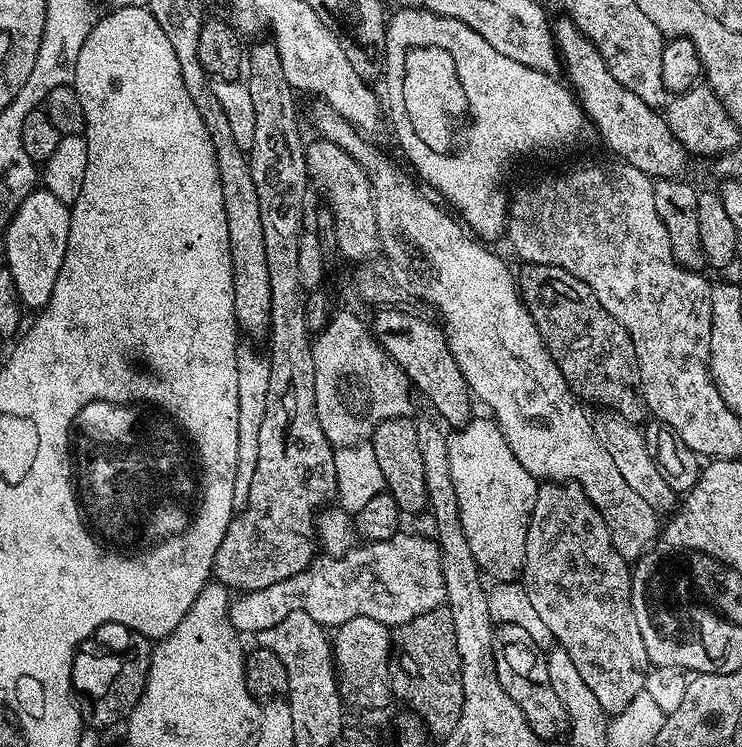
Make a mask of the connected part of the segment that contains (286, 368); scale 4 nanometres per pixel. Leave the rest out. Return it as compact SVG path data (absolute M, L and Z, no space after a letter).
M264 38L261 44L256 44L246 52L246 83L250 90L250 98L254 102L254 146L247 149L248 165L250 174L254 178L254 190L258 190L258 210L262 214L262 242L266 242L266 270L270 270L270 322L268 323L268 351L266 357L270 366L269 390L266 397L266 412L262 419L259 431L258 464L255 467L254 478L251 479L248 504L237 511L232 517L230 526L226 530L226 538L222 538L222 546L218 546L218 554L214 558L212 575L218 581L221 580L228 588L237 588L237 593L257 592L266 586L274 586L274 582L282 582L282 578L290 578L311 564L318 552L318 539L316 532L317 513L329 502L336 500L336 448L322 434L322 426L318 426L318 418L314 410L314 358L312 357L312 341L308 327L306 326L306 293L302 286L302 278L298 271L298 246L300 237L305 231L304 225L304 199L308 196L310 189L310 177L308 174L308 158L306 155L305 141L300 141L300 120L296 117L297 93L286 82L286 74L282 70L282 58L278 54L278 46L271 39Z

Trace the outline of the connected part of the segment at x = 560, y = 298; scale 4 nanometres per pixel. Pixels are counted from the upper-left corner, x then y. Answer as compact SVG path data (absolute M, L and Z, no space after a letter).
M524 264L521 269L518 272L520 298L573 392L589 405L596 404L592 406L636 418L642 412L642 397L638 391L640 371L628 328L618 323L614 314L598 302L594 290L574 278L574 274L553 264Z

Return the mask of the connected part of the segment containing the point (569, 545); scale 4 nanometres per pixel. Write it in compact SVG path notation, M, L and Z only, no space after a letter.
M544 482L537 487L534 510L532 511L531 518L528 520L526 554L522 558L522 564L524 564L522 587L525 594L530 598L531 604L534 605L534 611L542 617L542 622L546 622L546 626L550 626L550 634L553 641L559 647L564 648L566 654L570 654L570 658L574 661L574 666L578 670L578 674L582 674L582 682L586 686L590 686L590 691L594 693L594 698L598 698L598 703L602 705L604 712L615 714L626 710L626 706L630 706L630 702L634 702L634 698L640 692L645 691L644 675L650 671L646 646L642 643L642 634L638 630L638 618L634 618L634 610L632 609L632 574L630 564L622 554L618 554L618 550L612 541L610 530L602 518L602 514L593 506L590 498L586 498L586 494L577 484L571 482Z

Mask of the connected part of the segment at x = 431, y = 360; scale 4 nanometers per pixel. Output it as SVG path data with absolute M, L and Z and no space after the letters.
M384 306L377 312L380 313L373 320L370 320L370 331L376 337L384 353L406 373L411 387L417 393L420 391L432 403L433 410L446 423L452 424L451 426L463 426L473 419L472 404L474 405L474 397L468 390L468 383L462 374L462 370L458 370L458 362L454 362L454 354L450 354L450 346L448 339L444 337L443 327L439 323L431 324L430 321L423 320L422 317L415 316L412 312L407 312L404 306Z

